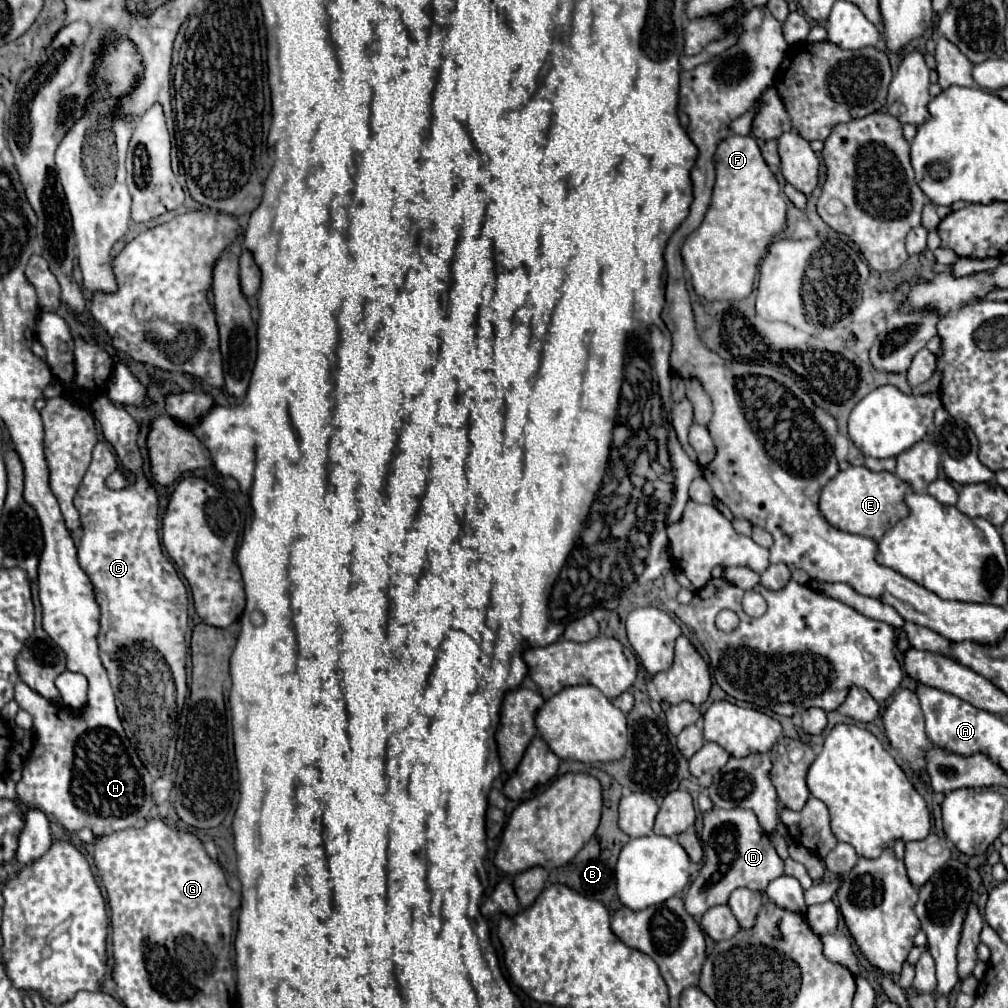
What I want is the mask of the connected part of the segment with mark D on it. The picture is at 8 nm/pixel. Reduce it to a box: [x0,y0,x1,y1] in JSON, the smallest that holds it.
[684,807,784,915]

